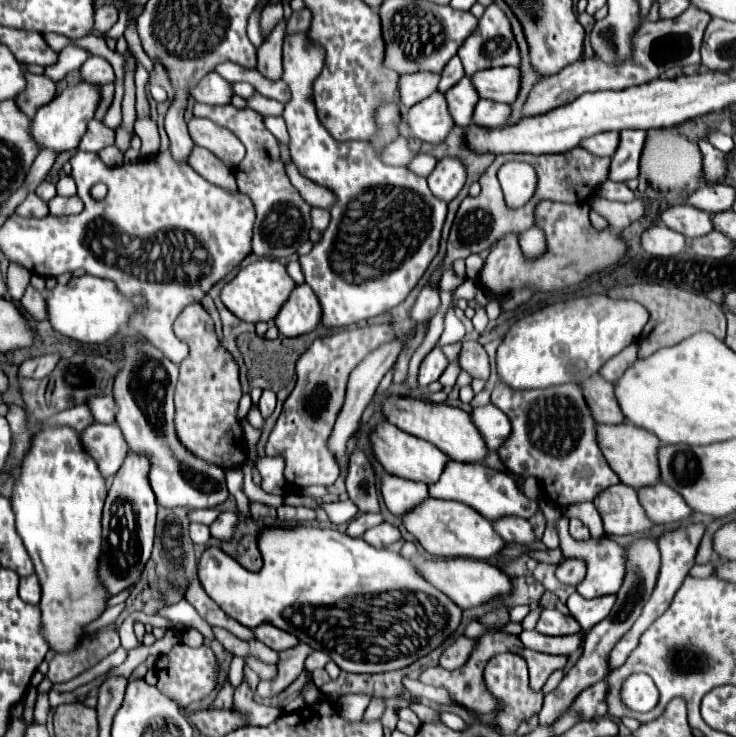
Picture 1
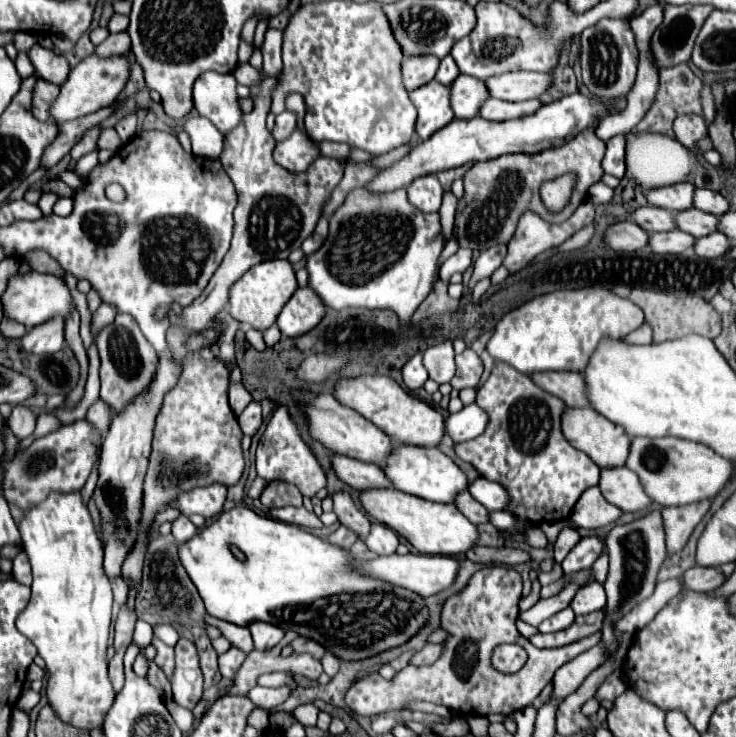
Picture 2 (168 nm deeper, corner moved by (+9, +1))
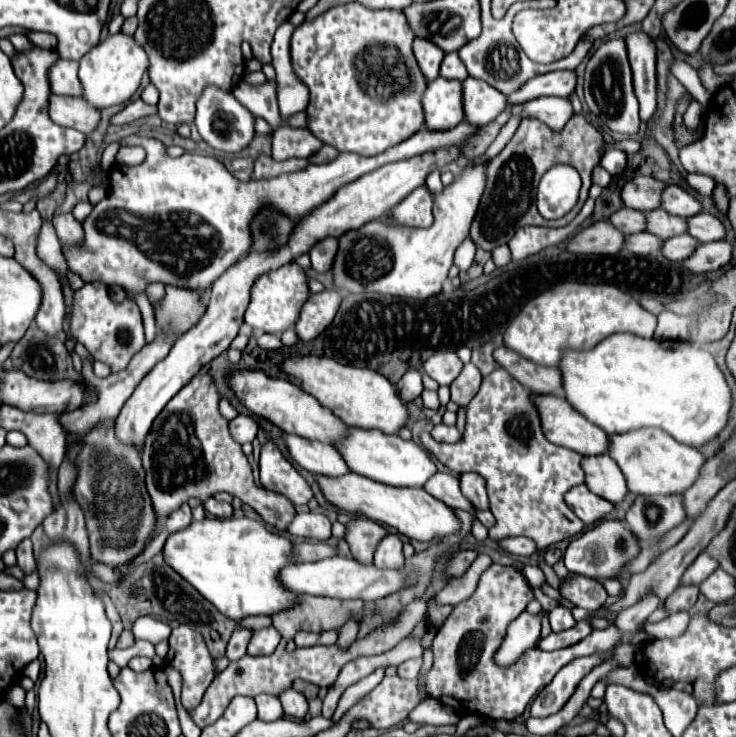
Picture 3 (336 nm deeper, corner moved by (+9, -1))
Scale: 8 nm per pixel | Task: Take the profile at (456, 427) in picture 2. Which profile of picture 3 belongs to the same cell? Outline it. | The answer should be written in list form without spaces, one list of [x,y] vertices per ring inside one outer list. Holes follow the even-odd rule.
[[[441,422],[441,424],[437,424],[437,426],[433,428],[431,436],[433,436],[437,442],[459,442],[459,438],[461,438],[463,434],[459,432],[457,426],[447,426],[447,424]]]

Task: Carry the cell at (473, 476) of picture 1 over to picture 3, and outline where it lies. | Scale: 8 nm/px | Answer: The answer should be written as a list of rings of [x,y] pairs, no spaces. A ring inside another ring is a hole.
[[[351,428],[351,442],[347,442],[347,446],[343,446],[343,450],[339,452],[343,454],[343,458],[347,458],[347,466],[351,466],[351,470],[387,486],[423,488],[425,482],[437,472],[431,454],[423,446],[415,444],[413,440],[403,440],[399,436],[379,434],[377,430]]]

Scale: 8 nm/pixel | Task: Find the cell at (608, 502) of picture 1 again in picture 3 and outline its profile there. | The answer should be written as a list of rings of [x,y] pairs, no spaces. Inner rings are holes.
[[[585,484],[573,486],[567,494],[565,494],[565,502],[569,504],[569,508],[575,512],[575,516],[585,524],[585,526],[593,526],[597,524],[597,520],[603,520],[611,510],[613,504],[595,496]]]

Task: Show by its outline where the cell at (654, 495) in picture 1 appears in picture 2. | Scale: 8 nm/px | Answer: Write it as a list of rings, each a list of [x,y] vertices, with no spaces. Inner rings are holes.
[[[601,468],[599,490],[603,498],[623,512],[637,512],[651,504],[651,498],[641,488],[639,478],[629,468]]]

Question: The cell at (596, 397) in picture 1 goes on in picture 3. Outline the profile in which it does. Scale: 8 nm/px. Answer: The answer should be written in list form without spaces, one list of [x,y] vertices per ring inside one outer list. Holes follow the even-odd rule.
[[[497,348],[493,352],[499,366],[503,366],[517,382],[527,386],[533,394],[561,394],[561,374],[559,370],[551,370],[547,366],[529,366],[523,362],[519,354],[511,354],[511,350]]]

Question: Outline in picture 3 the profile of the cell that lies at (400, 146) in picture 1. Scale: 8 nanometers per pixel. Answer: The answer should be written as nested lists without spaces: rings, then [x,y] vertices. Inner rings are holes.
[[[283,128],[273,132],[273,148],[271,156],[275,160],[289,160],[289,158],[311,158],[323,146],[309,130],[305,128]]]

